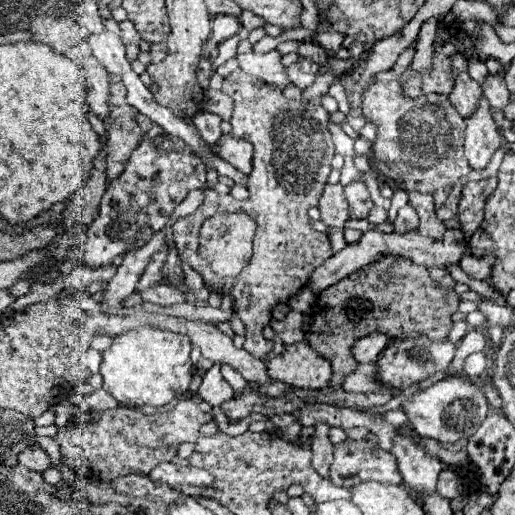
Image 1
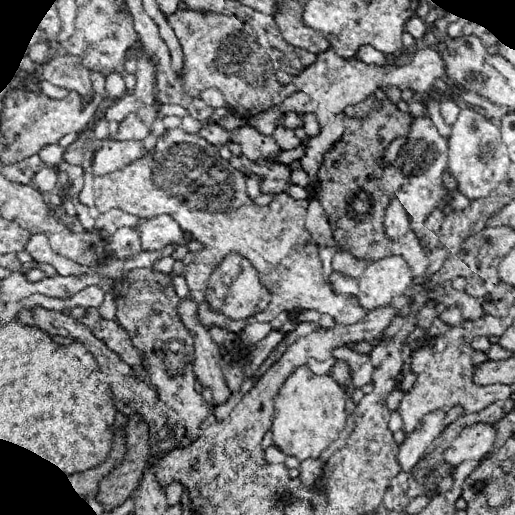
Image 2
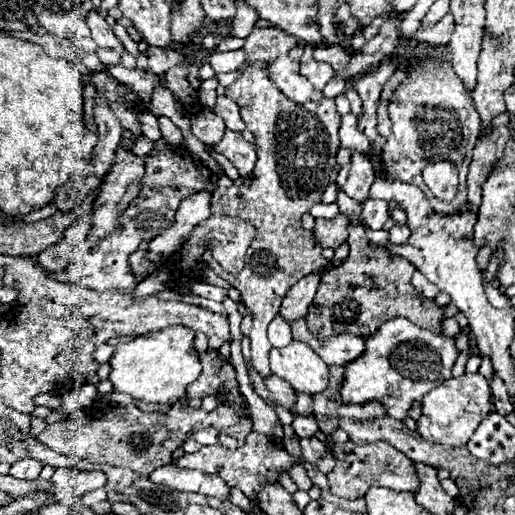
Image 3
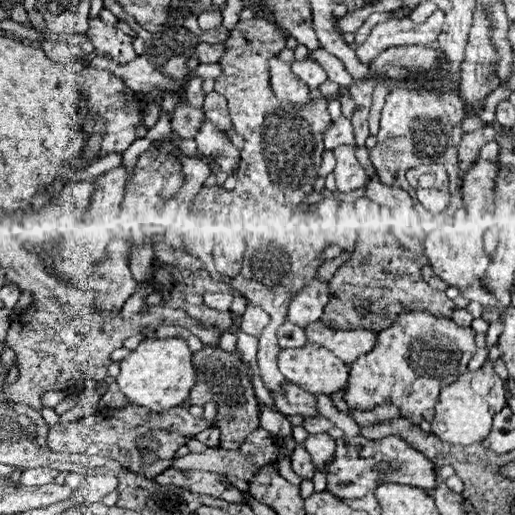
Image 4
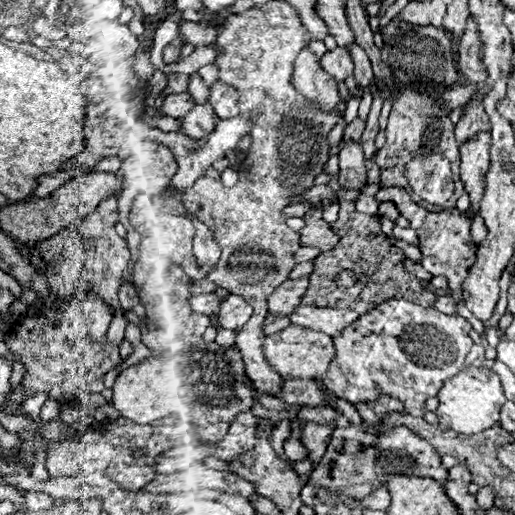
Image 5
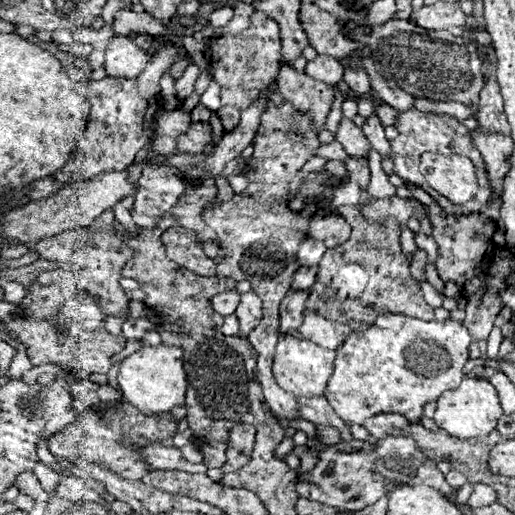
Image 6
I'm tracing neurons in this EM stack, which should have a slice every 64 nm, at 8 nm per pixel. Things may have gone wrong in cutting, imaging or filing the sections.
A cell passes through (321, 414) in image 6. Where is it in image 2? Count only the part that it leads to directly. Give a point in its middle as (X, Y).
(236, 494)

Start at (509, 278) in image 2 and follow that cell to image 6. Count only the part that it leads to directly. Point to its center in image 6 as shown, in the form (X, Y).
(416, 512)

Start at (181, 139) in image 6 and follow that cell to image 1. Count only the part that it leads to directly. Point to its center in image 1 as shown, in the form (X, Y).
(238, 152)

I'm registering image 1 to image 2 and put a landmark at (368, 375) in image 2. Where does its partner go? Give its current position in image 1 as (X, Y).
(213, 401)

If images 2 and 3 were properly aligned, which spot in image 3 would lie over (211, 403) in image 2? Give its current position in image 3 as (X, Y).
(118, 276)

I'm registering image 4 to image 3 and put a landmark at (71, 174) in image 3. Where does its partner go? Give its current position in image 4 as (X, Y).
(62, 171)

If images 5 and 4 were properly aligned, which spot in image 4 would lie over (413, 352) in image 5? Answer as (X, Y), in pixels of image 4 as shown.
(420, 364)

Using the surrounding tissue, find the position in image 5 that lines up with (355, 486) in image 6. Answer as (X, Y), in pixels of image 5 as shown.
(361, 476)

